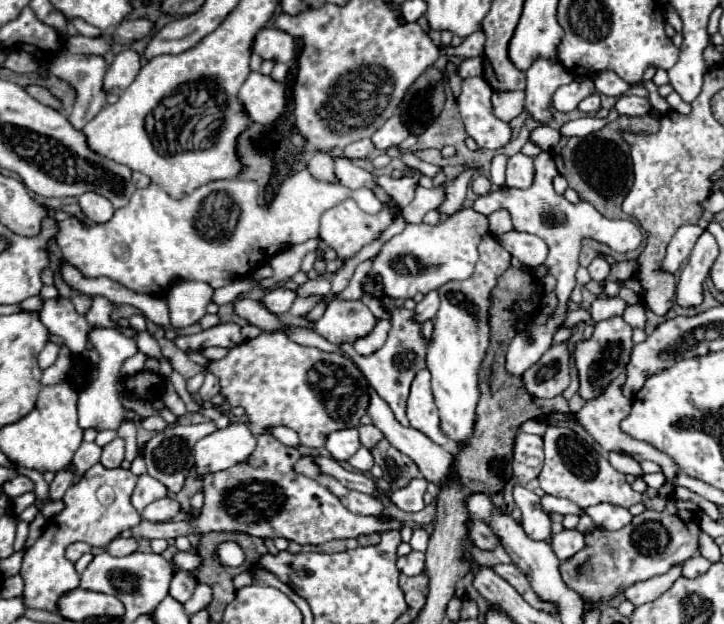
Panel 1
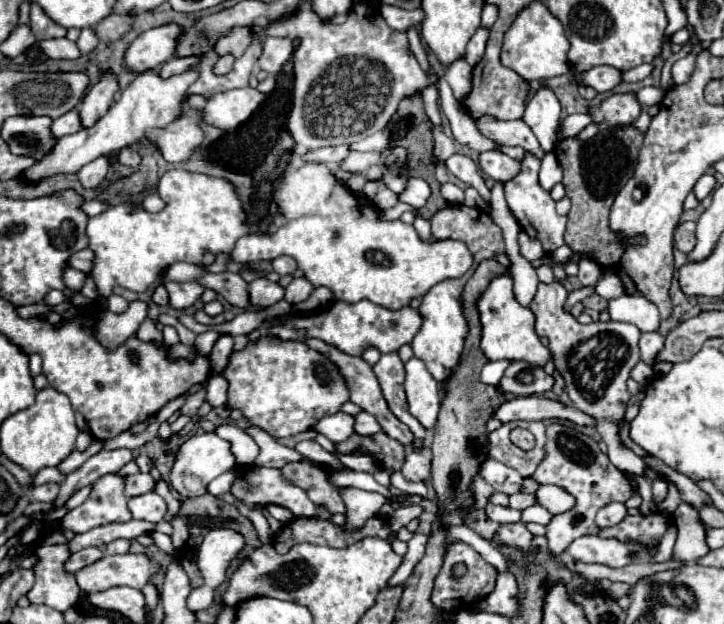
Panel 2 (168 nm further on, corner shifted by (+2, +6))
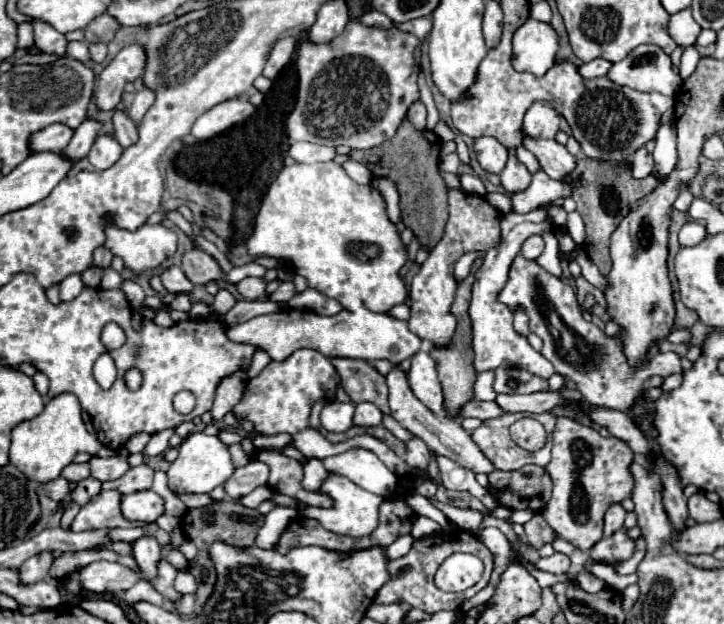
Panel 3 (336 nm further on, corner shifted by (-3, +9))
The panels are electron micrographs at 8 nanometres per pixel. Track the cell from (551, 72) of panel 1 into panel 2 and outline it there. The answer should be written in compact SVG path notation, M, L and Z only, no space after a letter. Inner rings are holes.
M541 88L525 108L523 122L531 126L533 134L541 142L543 150L553 150L557 144L557 126L559 126L561 106L555 94L549 88Z

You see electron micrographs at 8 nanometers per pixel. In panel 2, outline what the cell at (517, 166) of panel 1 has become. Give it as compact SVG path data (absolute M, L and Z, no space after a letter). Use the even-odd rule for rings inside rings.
M493 150L493 152L481 152L479 154L479 166L495 182L507 182L507 180L511 180L519 172L519 168L521 168L519 162L515 162L513 158L509 158L503 152L497 152L497 150Z

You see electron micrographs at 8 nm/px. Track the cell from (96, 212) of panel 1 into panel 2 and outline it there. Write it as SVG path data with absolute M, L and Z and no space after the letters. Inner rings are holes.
M99 156L97 160L93 160L87 166L83 166L83 170L79 170L81 184L85 188L97 188L103 182L103 178L107 176L107 170L109 170L109 158Z

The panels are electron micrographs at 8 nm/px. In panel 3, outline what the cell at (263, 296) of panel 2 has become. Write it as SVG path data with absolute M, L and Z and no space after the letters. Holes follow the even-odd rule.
M246 277L236 285L236 289L248 301L266 299L266 281L262 277Z

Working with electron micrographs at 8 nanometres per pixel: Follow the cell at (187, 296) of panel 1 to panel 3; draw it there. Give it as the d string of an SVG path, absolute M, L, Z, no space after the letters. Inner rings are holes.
M170 267L162 275L162 283L168 289L168 293L190 293L194 291L194 283L184 275L180 267Z

